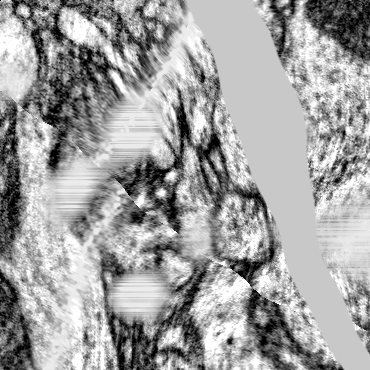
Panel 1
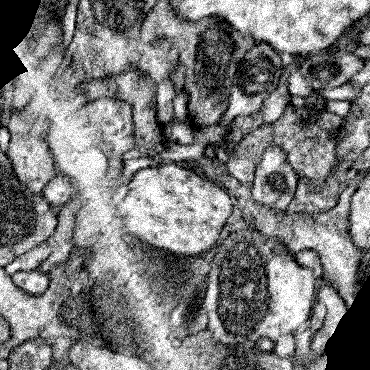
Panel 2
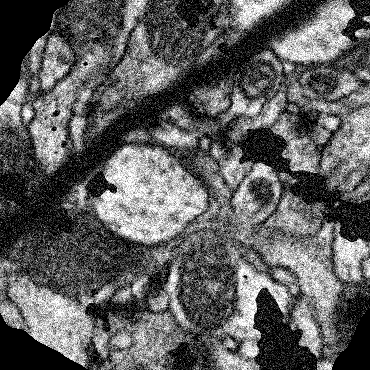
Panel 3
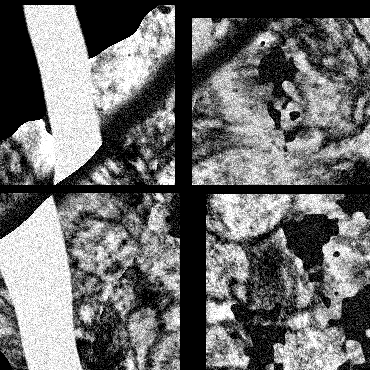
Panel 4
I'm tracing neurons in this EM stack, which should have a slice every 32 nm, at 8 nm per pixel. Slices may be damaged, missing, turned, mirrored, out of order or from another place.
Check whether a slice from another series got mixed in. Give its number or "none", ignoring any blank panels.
1

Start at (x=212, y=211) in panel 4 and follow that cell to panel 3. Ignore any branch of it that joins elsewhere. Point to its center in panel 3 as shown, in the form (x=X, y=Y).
(x=146, y=193)

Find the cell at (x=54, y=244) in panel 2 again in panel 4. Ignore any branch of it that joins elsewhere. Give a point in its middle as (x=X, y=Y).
(x=142, y=325)

